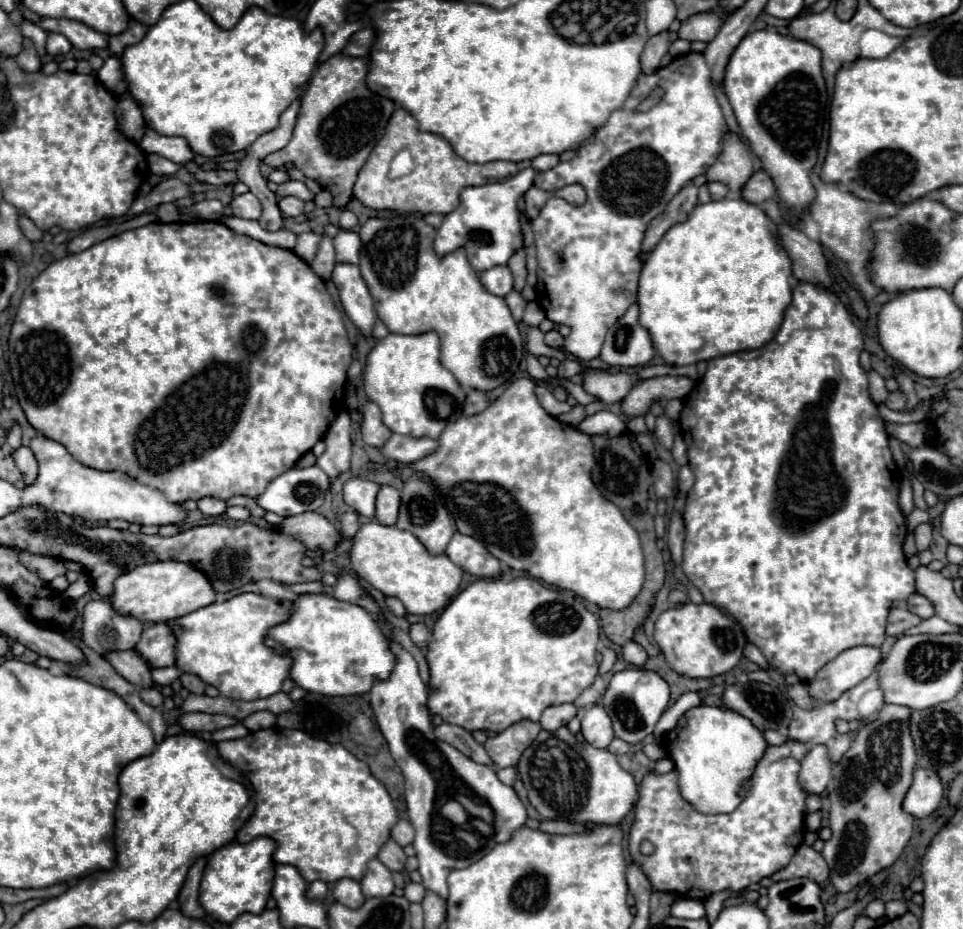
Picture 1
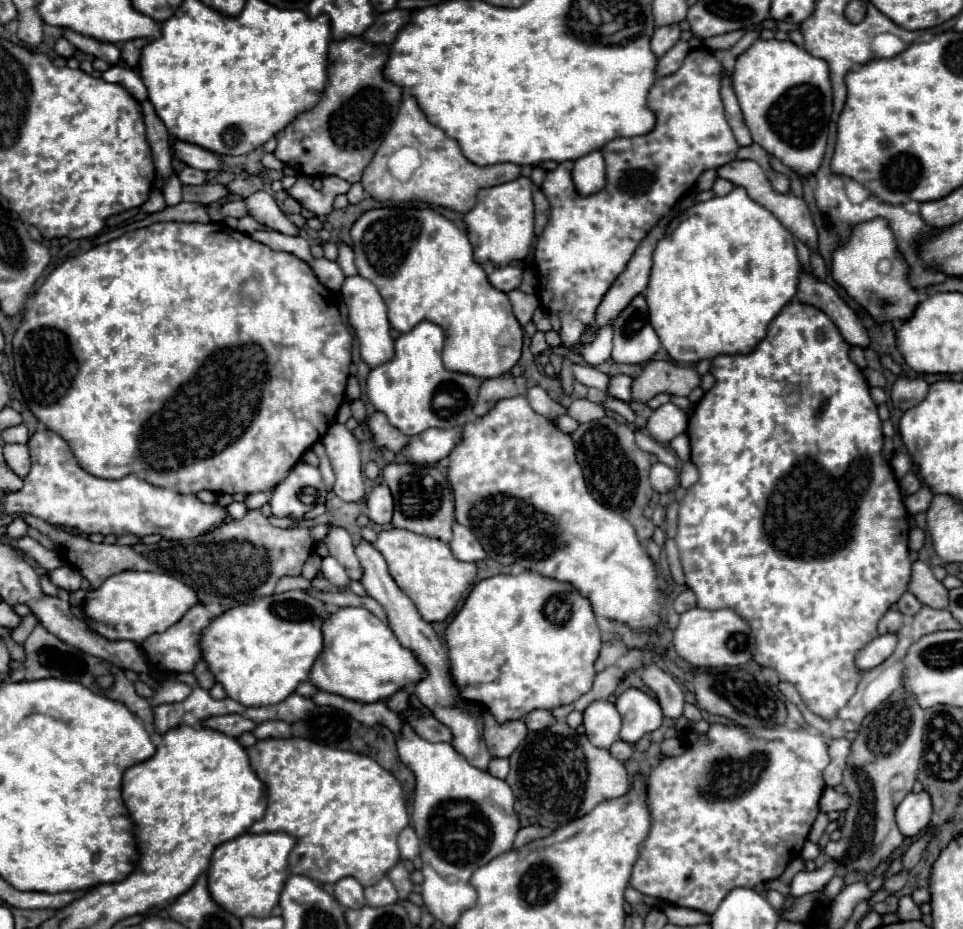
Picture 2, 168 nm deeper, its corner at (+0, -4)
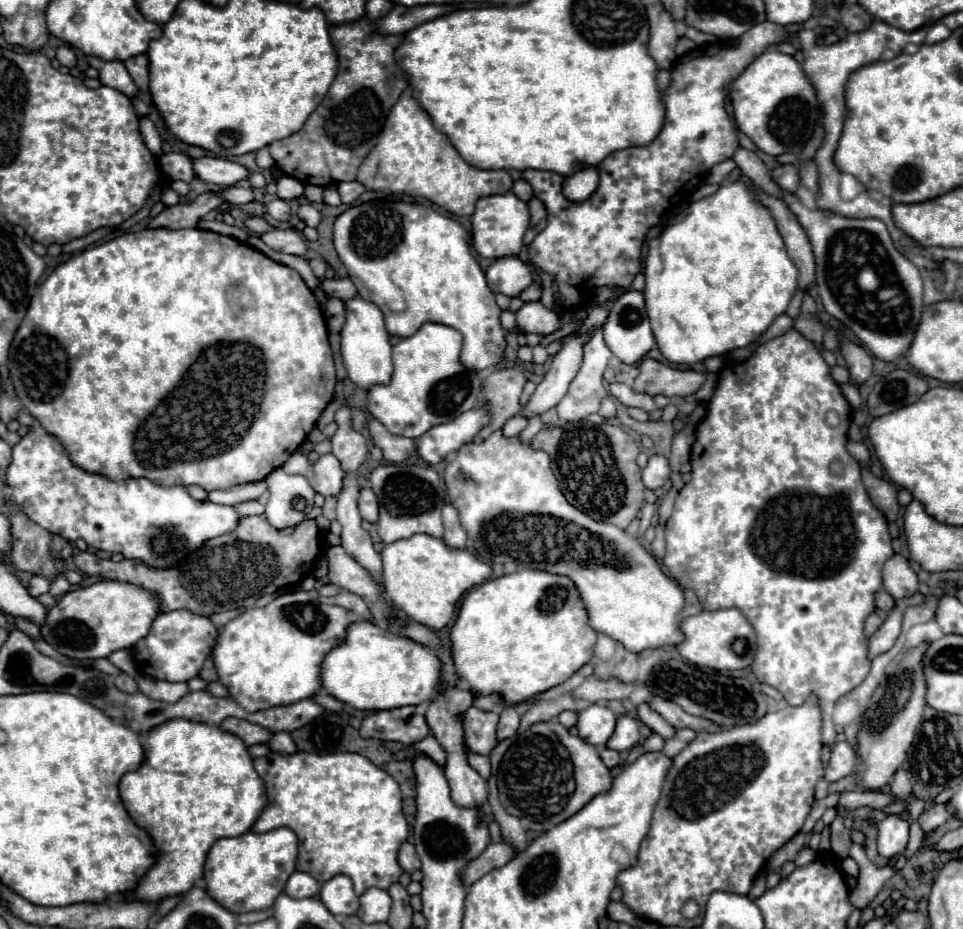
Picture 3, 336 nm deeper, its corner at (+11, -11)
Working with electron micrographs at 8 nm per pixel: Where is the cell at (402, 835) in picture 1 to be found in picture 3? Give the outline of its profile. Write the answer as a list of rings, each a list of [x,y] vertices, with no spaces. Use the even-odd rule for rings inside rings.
[[[405,842],[399,850],[399,864],[405,872],[415,872],[421,868],[421,860],[417,858],[417,852],[415,852],[415,846],[411,842]]]

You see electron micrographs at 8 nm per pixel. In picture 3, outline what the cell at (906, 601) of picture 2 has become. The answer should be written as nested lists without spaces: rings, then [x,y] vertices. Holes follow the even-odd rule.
[[[879,590],[879,592],[875,594],[875,604],[877,604],[877,608],[889,612],[889,610],[895,606],[895,600],[893,600],[885,590]]]

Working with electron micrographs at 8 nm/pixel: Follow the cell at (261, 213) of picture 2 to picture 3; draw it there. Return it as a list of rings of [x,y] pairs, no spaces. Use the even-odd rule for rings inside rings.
[[[273,230],[273,232],[265,232],[261,234],[261,240],[277,250],[277,252],[285,252],[285,254],[295,254],[295,256],[303,256],[307,254],[309,246],[307,240],[303,240],[303,236],[297,230]]]

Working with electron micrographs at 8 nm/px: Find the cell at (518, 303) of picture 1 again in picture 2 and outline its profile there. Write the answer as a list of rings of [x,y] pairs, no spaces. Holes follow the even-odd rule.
[[[514,289],[514,291],[508,293],[508,299],[510,299],[512,309],[514,309],[514,315],[516,315],[516,319],[518,319],[518,323],[522,327],[532,319],[534,311],[540,309],[540,299],[534,293],[528,295],[528,293],[522,293],[522,291]]]

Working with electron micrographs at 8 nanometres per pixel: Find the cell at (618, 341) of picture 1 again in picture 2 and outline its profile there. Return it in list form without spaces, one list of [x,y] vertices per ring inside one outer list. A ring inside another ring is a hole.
[[[636,295],[630,305],[616,317],[612,361],[642,365],[648,363],[660,349],[660,339],[648,321],[644,295]]]

